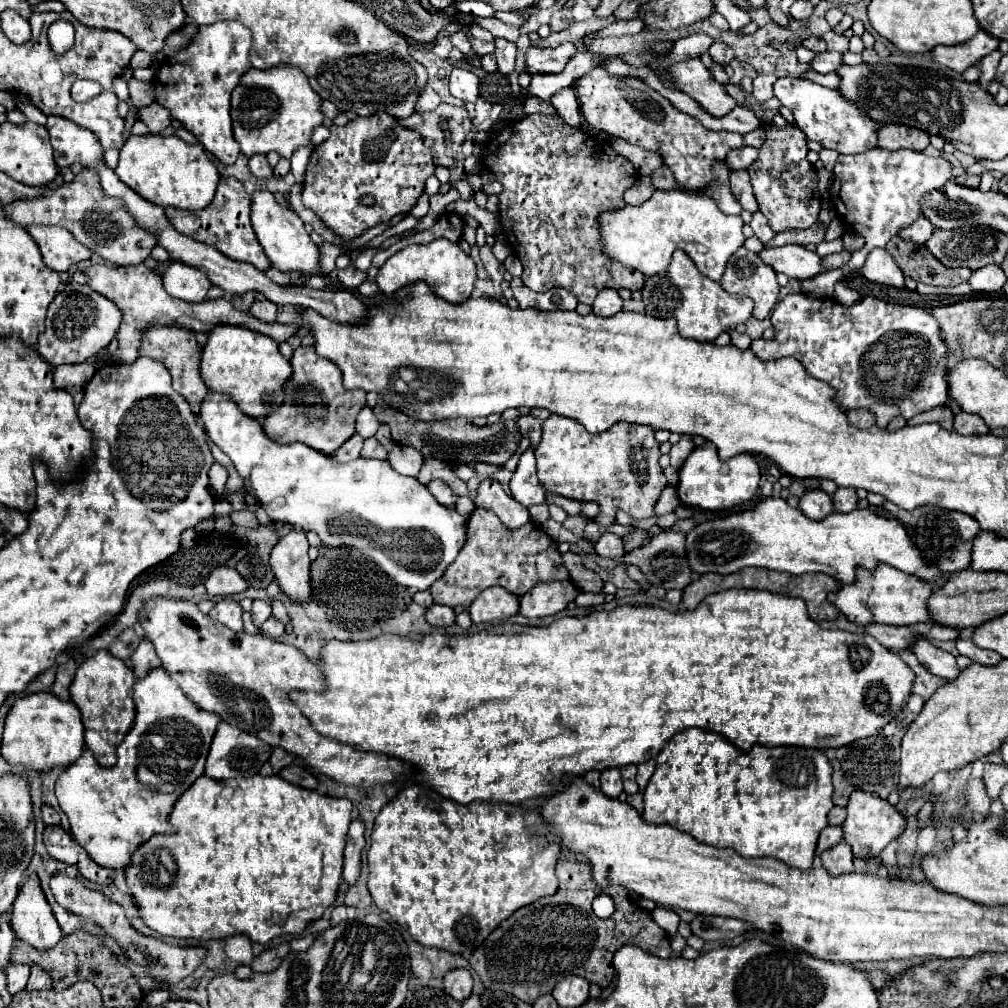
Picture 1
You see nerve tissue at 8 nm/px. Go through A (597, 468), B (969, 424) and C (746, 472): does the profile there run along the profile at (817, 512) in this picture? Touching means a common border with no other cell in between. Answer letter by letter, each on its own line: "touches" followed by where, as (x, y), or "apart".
A: apart
B: apart
C: apart

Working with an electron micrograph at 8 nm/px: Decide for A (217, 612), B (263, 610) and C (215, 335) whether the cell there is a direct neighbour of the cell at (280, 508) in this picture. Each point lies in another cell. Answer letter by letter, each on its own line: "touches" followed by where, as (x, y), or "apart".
A: apart
B: apart
C: touches (235, 403)

